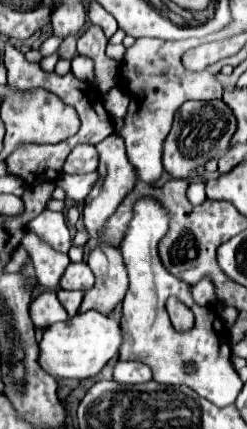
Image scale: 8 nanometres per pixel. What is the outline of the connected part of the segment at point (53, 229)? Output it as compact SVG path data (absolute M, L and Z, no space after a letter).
M43 210L37 218L29 222L29 230L59 252L67 254L71 248L71 234L63 212Z

